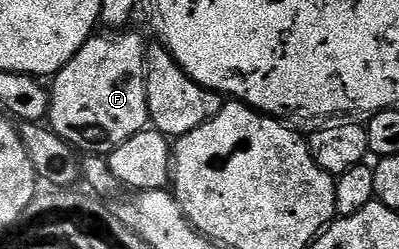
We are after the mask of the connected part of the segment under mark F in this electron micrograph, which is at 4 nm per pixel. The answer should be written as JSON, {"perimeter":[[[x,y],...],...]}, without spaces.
{"perimeter":[[[128,32],[104,33],[108,34],[102,35],[101,38],[99,36],[89,38],[88,43],[60,69],[60,73],[55,75],[50,82],[47,125],[63,142],[68,143],[73,150],[77,152],[83,152],[85,150],[83,153],[88,156],[107,156],[111,154],[114,148],[118,148],[118,144],[130,140],[130,136],[134,136],[138,132],[145,130],[150,122],[148,116],[148,101],[146,100],[146,42],[143,42],[136,34],[124,34]]]}

